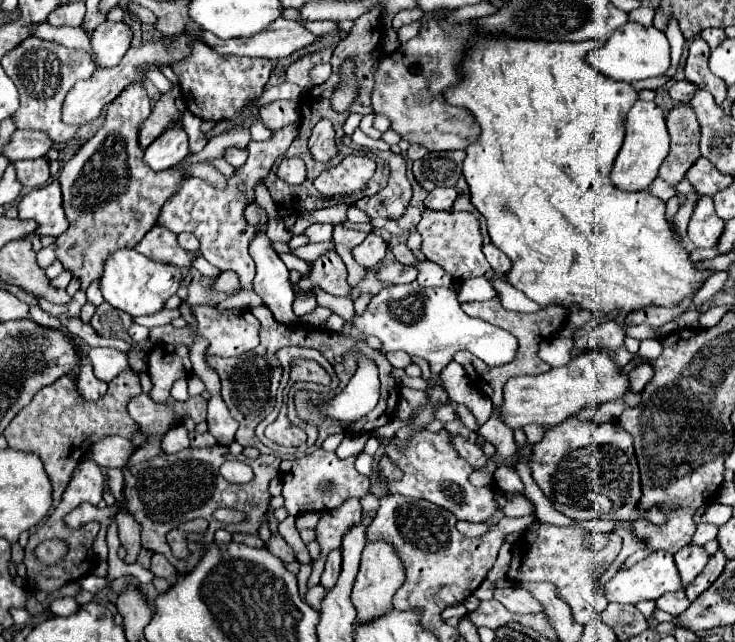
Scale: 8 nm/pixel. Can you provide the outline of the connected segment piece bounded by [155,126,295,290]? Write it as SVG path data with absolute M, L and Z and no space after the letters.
M287 126L283 130L273 132L273 138L267 142L249 142L249 158L247 162L235 170L233 176L227 178L225 188L213 188L207 180L197 176L187 176L181 180L177 192L163 204L155 226L169 228L171 232L193 232L201 240L201 254L209 264L217 266L219 270L233 270L239 274L241 288L253 290L255 278L255 264L247 252L247 246L253 234L266 232L267 225L253 228L247 224L243 212L245 208L255 202L255 186L263 182L273 168L275 160L285 154L289 144L295 140L295 128Z

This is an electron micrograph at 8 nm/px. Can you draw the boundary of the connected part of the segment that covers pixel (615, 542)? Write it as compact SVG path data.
M539 524L539 528L535 532L523 534L515 542L507 578L513 582L541 582L543 580L543 582L555 584L557 596L571 606L573 620L577 624L585 626L591 620L591 616L595 614L595 610L589 608L583 598L577 598L579 586L591 584L599 574L609 570L609 566L615 562L619 550L623 546L623 538L621 538L619 530L607 532L605 534L607 544L603 550L597 550L597 552L589 548L589 544L587 544L589 536L593 536L593 534L585 528L559 528L553 524Z

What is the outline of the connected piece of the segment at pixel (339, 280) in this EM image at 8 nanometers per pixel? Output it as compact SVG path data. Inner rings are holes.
M327 250L323 256L319 256L311 266L311 274L301 278L297 284L297 288L301 290L309 290L313 286L319 286L321 290L333 296L351 298L351 288L347 284L347 270L335 250Z

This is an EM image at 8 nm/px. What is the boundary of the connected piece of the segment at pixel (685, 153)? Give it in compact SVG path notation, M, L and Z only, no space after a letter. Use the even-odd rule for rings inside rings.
M689 104L673 106L665 112L665 120L671 136L671 150L659 168L659 176L669 184L677 184L701 156L701 126L697 122L695 110Z

